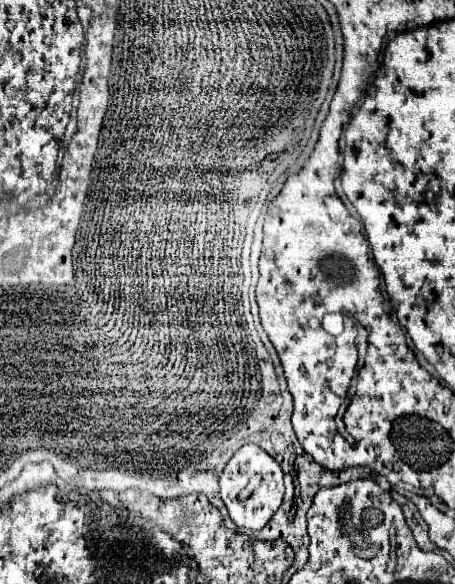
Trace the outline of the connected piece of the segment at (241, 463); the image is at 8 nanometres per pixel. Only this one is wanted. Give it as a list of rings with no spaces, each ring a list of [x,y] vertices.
[[[246,444],[226,464],[220,476],[220,494],[236,526],[260,530],[268,524],[268,520],[274,516],[274,512],[282,504],[282,496],[284,496],[282,468],[258,444]]]

